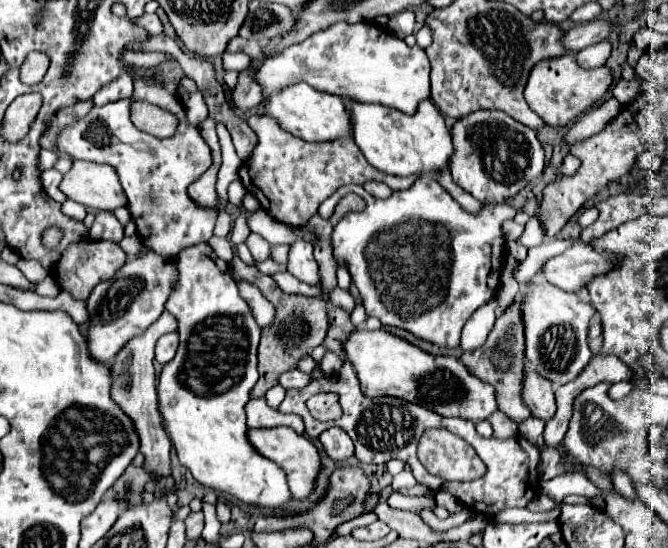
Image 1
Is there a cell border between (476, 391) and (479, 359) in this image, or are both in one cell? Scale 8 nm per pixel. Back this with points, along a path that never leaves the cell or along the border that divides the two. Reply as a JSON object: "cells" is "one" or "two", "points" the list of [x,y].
{"cells":"two","points":[[460,359],[475,379],[491,384],[494,387],[497,409]]}

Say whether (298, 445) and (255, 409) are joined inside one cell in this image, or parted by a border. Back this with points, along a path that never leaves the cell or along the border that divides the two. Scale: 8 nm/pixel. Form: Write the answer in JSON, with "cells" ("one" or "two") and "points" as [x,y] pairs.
{"cells":"two","points":[[249,428],[275,428],[287,426],[294,430],[296,434],[303,435]]}

